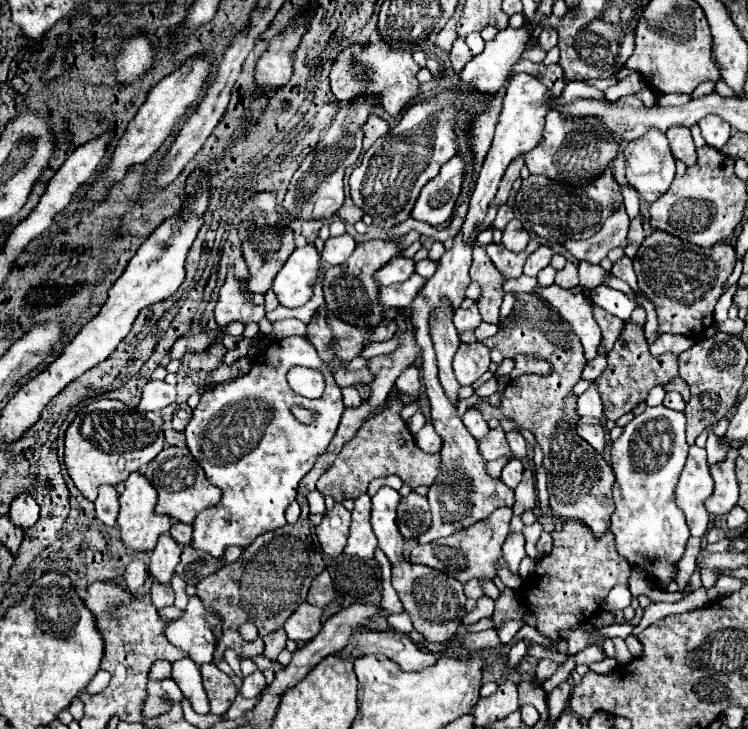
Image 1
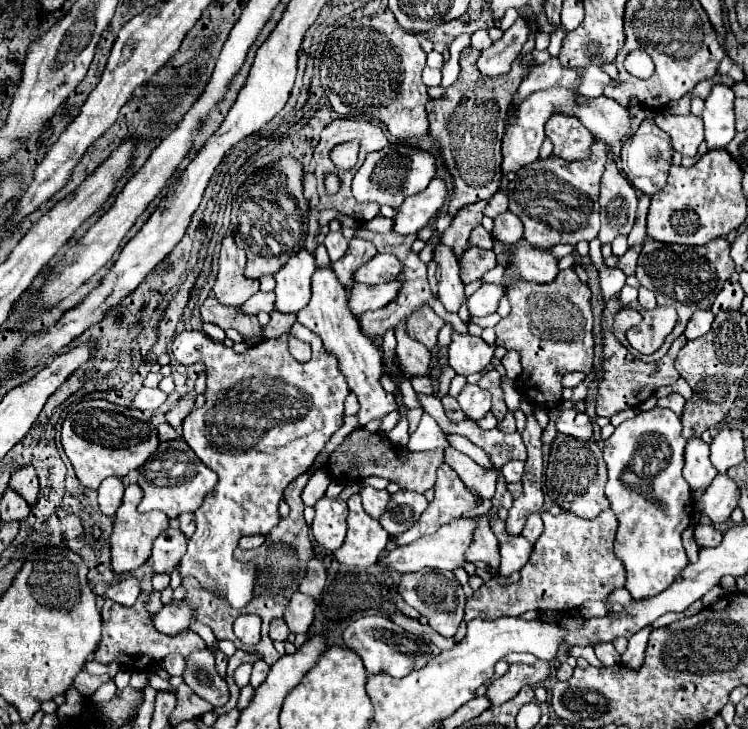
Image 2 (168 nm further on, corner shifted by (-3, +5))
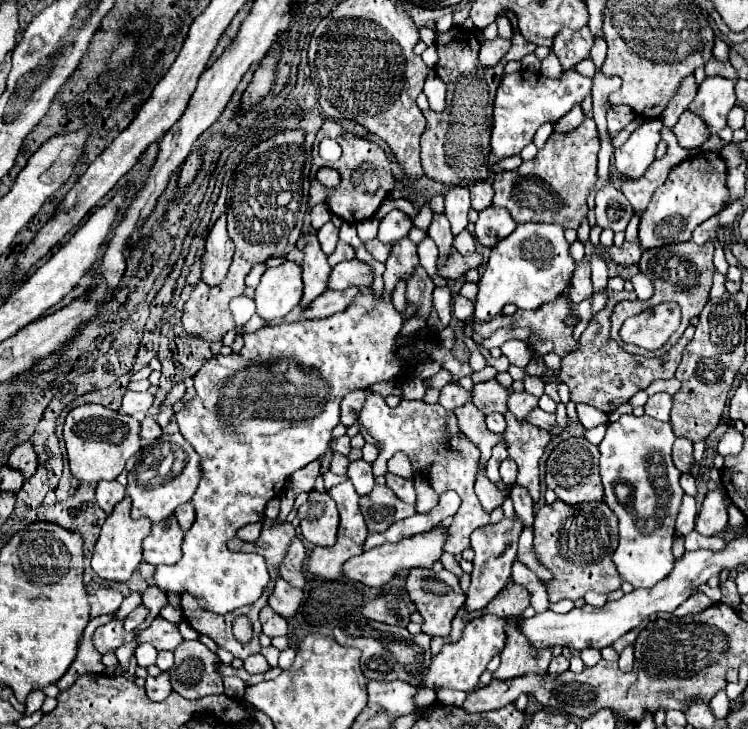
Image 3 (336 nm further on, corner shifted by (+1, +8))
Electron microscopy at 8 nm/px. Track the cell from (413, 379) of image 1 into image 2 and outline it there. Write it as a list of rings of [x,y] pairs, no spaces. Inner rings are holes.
[[[401,323],[399,329],[395,329],[395,337],[397,337],[397,361],[401,371],[411,377],[427,375],[431,351],[405,333],[405,323]]]

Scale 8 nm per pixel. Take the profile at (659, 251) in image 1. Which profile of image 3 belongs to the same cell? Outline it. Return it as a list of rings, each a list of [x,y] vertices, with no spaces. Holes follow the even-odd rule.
[[[683,242],[683,244],[669,244],[663,248],[651,248],[645,250],[641,260],[639,260],[639,270],[653,280],[655,284],[655,294],[651,300],[647,300],[647,304],[657,306],[663,302],[675,302],[681,308],[681,324],[677,328],[677,332],[669,338],[669,344],[673,346],[677,342],[677,338],[681,336],[681,332],[689,326],[689,320],[693,316],[699,316],[699,312],[703,310],[705,302],[709,300],[709,290],[713,284],[713,244],[695,244],[695,242]]]

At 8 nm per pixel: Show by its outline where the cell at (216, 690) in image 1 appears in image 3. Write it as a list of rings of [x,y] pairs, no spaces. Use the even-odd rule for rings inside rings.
[[[183,640],[175,648],[175,664],[169,670],[171,686],[187,700],[223,694],[223,678],[217,672],[219,658],[199,640]]]

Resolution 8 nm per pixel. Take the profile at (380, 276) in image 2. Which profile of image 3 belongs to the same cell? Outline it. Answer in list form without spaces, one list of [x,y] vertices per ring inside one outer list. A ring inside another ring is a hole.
[[[357,258],[349,260],[349,262],[339,262],[337,266],[333,266],[331,274],[329,274],[329,290],[345,290],[349,286],[369,286],[373,282],[373,270],[359,262]]]

